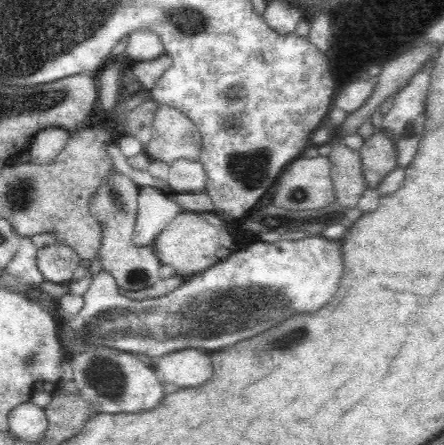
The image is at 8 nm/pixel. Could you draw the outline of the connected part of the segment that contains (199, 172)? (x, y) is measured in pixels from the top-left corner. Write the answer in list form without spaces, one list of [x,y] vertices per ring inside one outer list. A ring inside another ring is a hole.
[[[179,159],[170,165],[167,182],[171,192],[197,193],[206,188],[206,171],[202,163]]]

